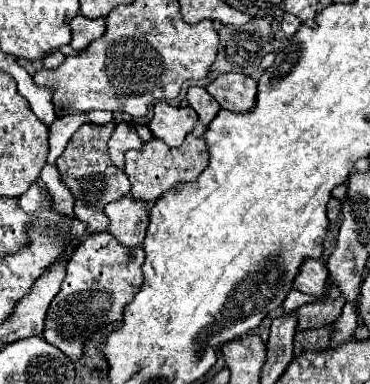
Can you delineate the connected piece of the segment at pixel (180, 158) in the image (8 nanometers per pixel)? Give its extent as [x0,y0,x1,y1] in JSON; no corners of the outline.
[125,134,209,204]

